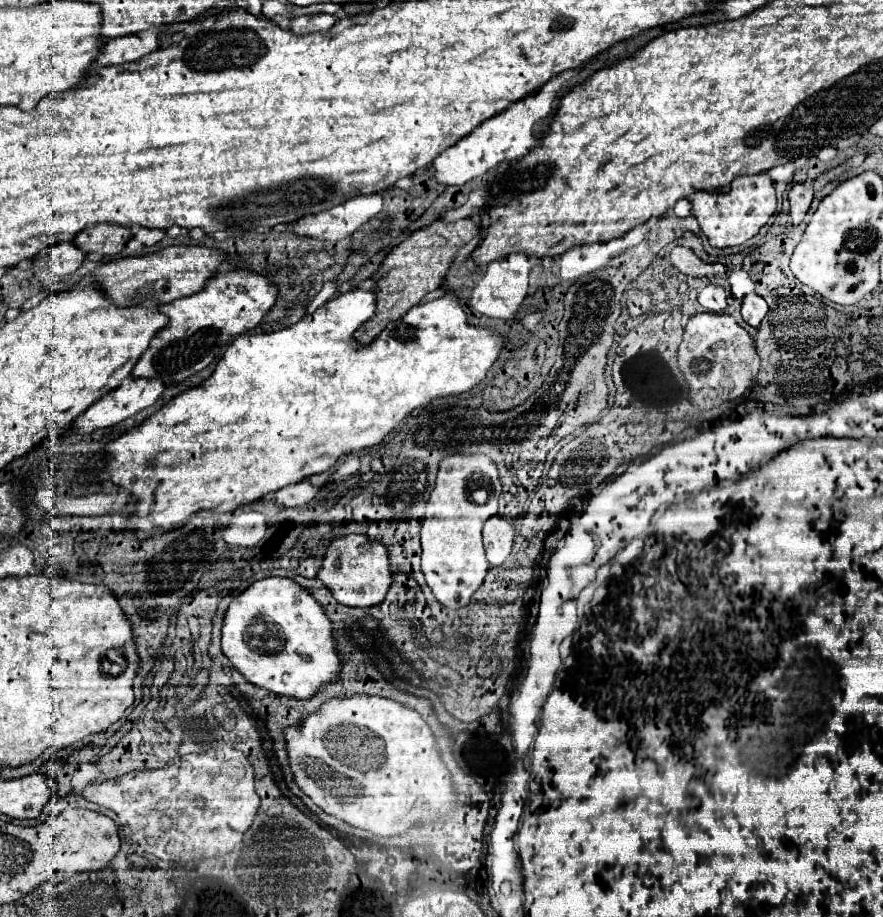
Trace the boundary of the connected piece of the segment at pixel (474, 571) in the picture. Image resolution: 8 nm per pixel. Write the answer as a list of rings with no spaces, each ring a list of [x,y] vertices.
[[[452,455],[440,461],[438,477],[426,503],[426,515],[422,519],[422,573],[426,577],[428,587],[444,607],[466,607],[472,593],[482,585],[490,569],[490,563],[486,561],[482,547],[482,525],[488,517],[492,517],[492,513],[498,511],[500,493],[502,485],[498,479],[498,469],[488,455]]]

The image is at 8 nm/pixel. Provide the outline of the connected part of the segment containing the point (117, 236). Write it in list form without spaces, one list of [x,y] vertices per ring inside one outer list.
[[[106,223],[86,227],[74,243],[84,249],[86,253],[100,253],[100,255],[118,255],[122,247],[130,241],[132,231],[128,227],[116,227],[116,225],[106,225]]]

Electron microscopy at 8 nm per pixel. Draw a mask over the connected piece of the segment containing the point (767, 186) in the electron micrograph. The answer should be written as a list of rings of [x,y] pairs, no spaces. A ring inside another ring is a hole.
[[[758,173],[752,177],[738,177],[732,181],[732,191],[724,195],[696,191],[692,197],[688,197],[692,203],[692,213],[700,223],[702,233],[708,237],[712,247],[736,247],[752,239],[766,221],[776,211],[776,191],[774,183],[766,173]]]

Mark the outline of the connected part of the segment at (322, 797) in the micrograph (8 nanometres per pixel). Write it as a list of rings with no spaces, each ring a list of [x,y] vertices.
[[[366,695],[330,699],[316,713],[310,713],[302,723],[286,727],[284,739],[294,783],[324,813],[338,817],[352,827],[366,829],[380,837],[404,835],[416,829],[416,821],[434,813],[450,813],[454,809],[452,779],[444,761],[440,759],[430,727],[416,711],[392,699]]]

